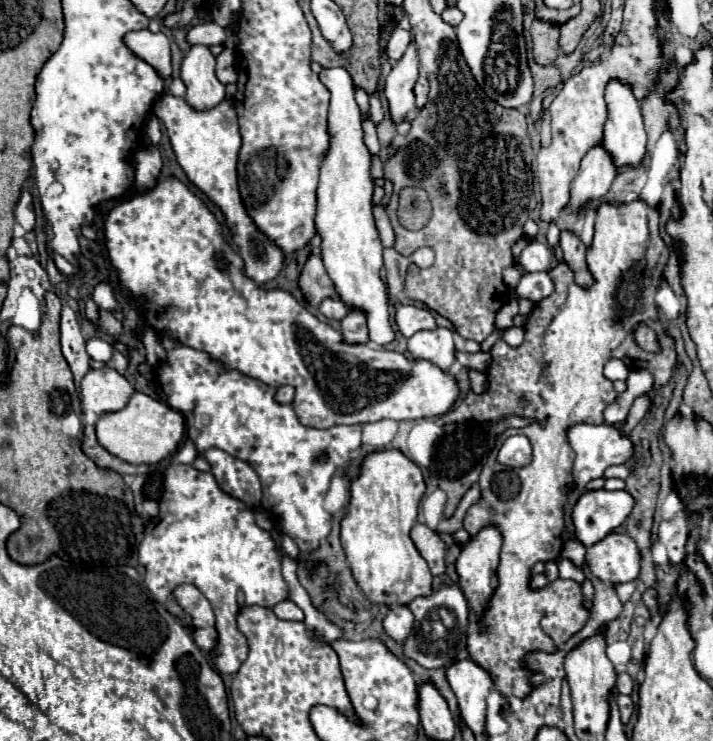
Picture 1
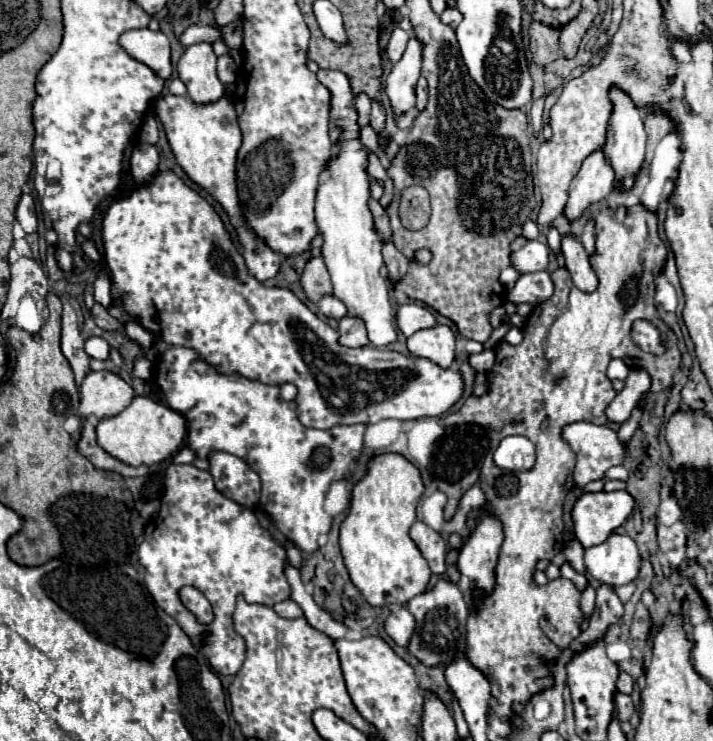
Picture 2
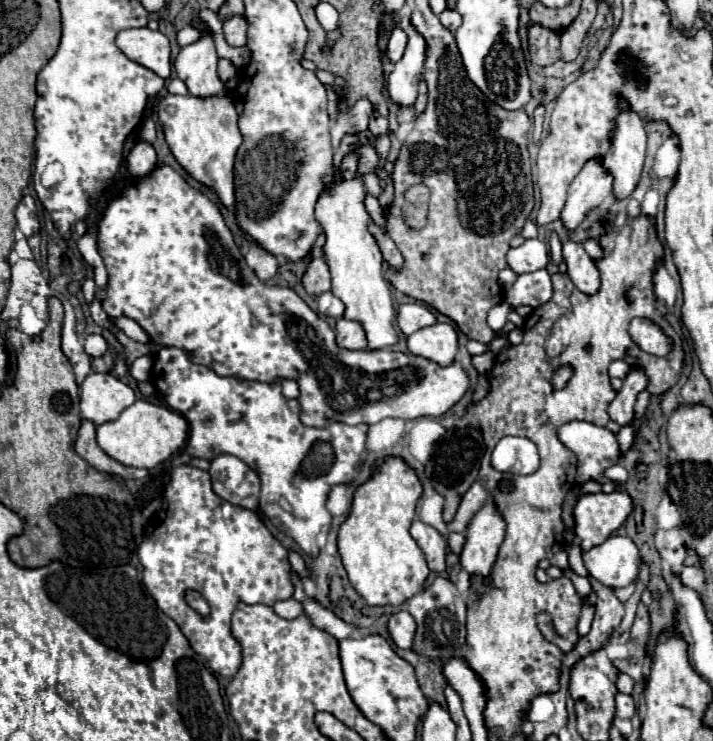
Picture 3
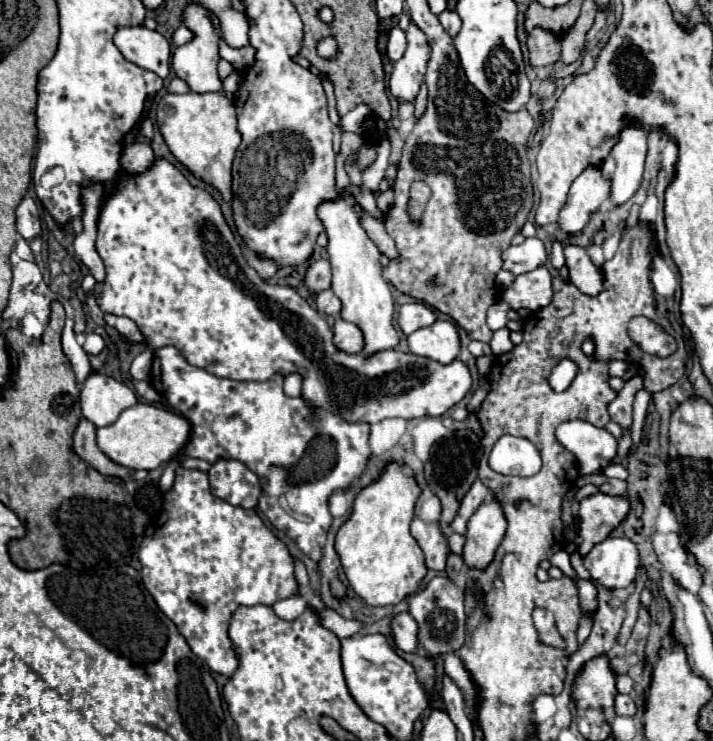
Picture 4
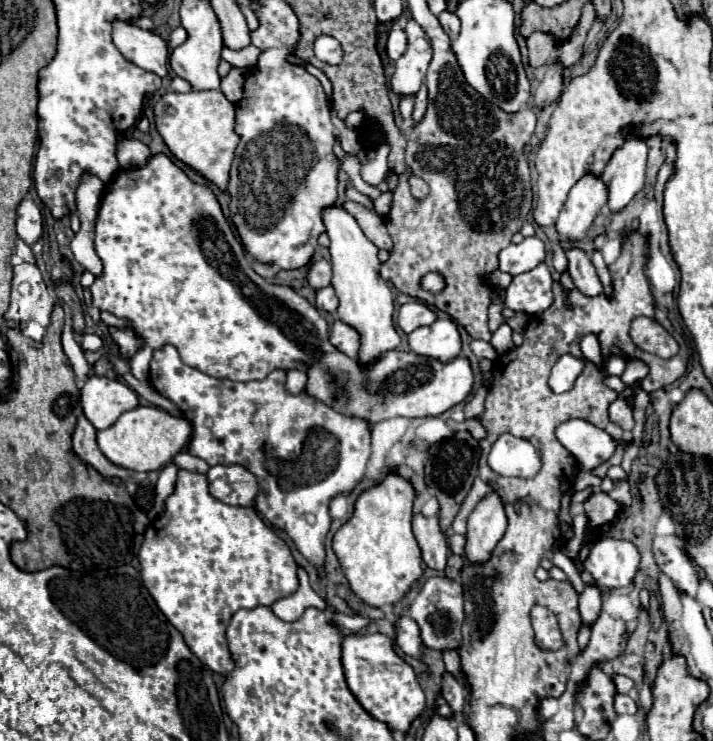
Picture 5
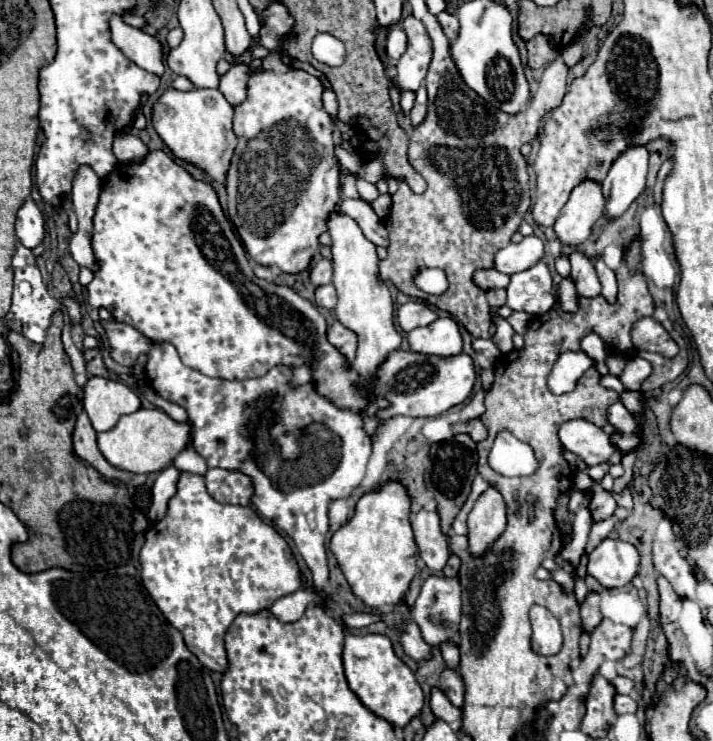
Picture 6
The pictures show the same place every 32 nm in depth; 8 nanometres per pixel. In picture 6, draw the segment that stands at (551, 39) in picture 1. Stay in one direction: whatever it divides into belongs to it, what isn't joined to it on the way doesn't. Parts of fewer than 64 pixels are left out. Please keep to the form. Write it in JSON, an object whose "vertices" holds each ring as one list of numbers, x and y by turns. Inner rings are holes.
{"vertices":[[536,34,532,40,528,40,526,48,528,48,528,66,532,70,550,64,558,56,558,50,554,48,552,40,544,34]]}

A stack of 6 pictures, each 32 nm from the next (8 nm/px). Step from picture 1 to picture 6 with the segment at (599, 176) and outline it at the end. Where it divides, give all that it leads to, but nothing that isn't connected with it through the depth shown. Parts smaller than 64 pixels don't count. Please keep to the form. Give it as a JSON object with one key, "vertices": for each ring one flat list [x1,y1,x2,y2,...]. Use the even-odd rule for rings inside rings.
{"vertices":[[582,180,570,194,564,204,554,230,562,244,576,246,590,236,592,224,602,216,604,208,604,192,600,182]]}

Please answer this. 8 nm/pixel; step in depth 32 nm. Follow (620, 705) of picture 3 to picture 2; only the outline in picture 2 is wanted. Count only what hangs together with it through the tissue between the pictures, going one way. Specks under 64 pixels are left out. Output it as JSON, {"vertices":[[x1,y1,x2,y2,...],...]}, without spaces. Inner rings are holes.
{"vertices":[[616,694,614,702,616,702,618,718,620,718,622,722,628,722,628,720,632,718,632,714,634,714,634,702,632,702,632,698,626,696,626,694]]}

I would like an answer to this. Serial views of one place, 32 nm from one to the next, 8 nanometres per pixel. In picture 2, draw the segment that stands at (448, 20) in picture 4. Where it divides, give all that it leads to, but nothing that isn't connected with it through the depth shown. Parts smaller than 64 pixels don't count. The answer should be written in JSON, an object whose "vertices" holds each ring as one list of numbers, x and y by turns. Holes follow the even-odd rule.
{"vertices":[[446,8,446,10,440,14,440,18,442,18,444,24,448,24,448,26,452,26,452,28,456,28,456,26,462,22,462,14,458,12,458,8]]}

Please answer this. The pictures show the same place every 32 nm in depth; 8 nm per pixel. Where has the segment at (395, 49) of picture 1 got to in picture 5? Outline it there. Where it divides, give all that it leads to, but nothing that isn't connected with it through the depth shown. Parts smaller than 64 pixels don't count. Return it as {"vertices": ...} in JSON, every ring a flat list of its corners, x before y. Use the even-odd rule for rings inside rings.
{"vertices":[[394,26,390,36,388,36,388,56,390,60,398,60,404,52,406,52,406,36,404,36,404,30,400,26]]}

